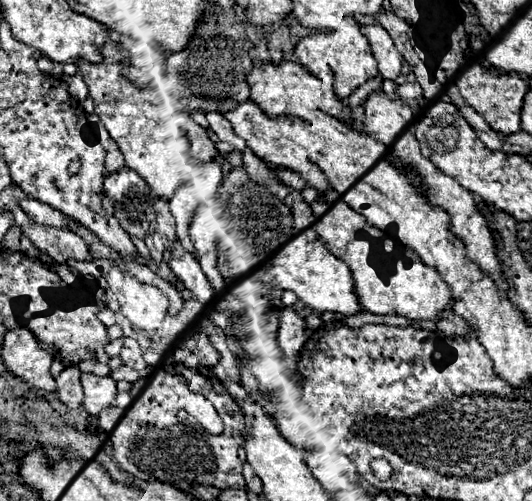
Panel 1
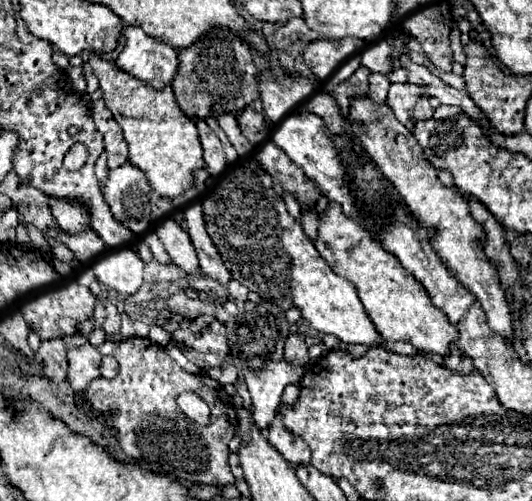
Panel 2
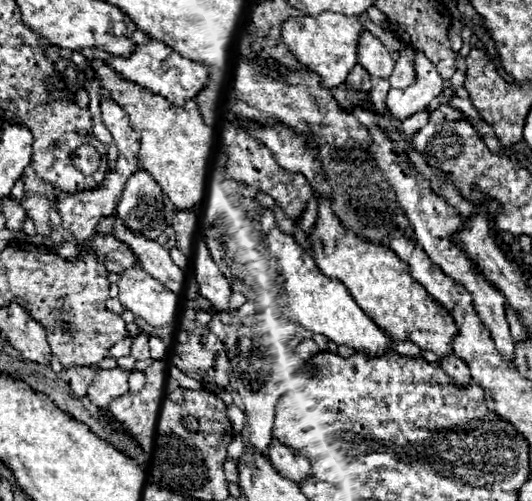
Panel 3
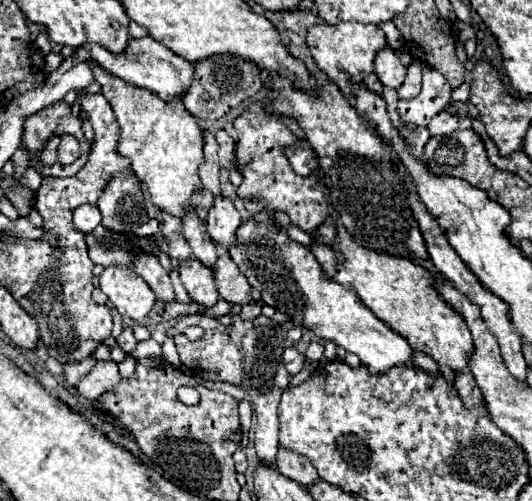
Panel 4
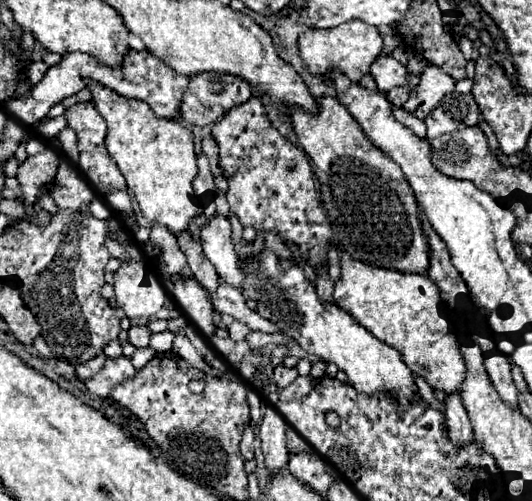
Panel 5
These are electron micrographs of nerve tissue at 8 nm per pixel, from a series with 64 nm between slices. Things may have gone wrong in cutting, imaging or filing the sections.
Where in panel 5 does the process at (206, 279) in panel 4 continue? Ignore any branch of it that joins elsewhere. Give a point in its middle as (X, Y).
(196, 307)

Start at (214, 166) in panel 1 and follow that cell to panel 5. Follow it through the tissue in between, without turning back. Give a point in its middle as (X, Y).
(216, 237)

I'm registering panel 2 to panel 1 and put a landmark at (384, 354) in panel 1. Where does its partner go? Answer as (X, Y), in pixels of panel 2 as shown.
(387, 377)

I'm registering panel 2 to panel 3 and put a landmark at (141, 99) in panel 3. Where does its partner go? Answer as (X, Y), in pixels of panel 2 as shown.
(130, 94)

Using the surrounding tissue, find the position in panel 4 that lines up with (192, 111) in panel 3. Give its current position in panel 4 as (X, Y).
(172, 102)

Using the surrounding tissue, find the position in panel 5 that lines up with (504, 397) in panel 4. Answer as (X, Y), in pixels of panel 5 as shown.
(490, 410)

